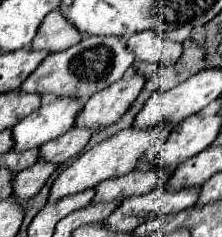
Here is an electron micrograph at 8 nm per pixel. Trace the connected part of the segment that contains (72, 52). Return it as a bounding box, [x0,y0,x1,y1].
[21,36,135,102]

